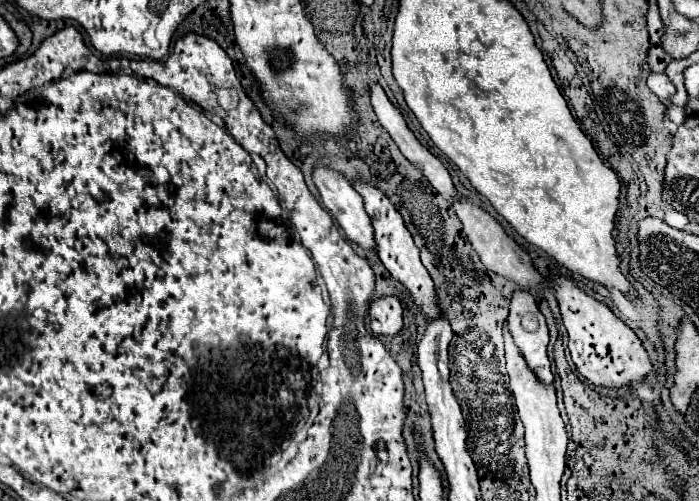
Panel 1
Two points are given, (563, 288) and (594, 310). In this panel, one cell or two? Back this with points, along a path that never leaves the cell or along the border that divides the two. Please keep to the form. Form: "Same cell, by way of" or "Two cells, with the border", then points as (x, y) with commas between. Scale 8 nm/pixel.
Same cell, by way of (586, 302)

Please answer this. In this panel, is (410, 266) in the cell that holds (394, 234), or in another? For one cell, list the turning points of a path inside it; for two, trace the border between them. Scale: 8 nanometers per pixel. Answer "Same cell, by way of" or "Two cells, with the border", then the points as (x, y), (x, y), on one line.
Same cell, by way of (403, 250)

